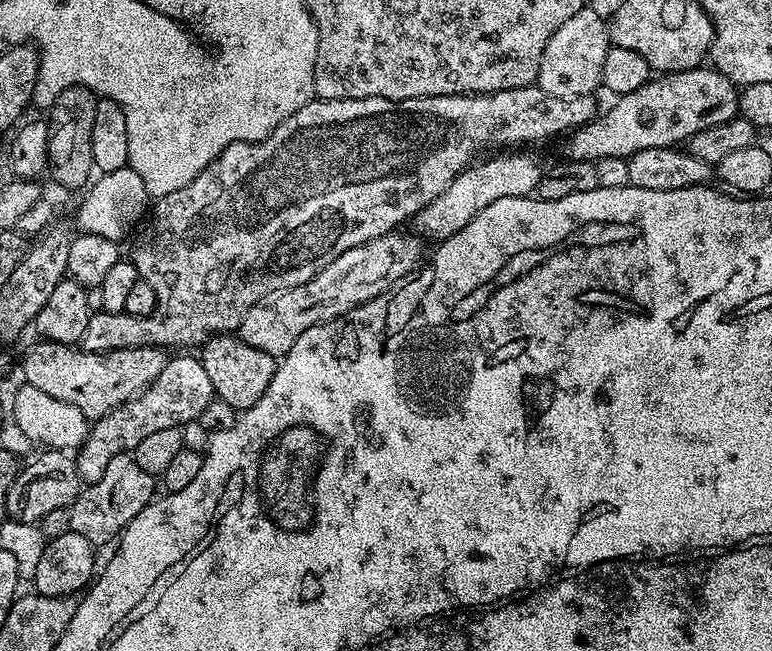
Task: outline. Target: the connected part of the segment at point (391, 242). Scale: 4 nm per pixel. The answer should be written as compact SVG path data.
M404 230L387 232L386 235L374 238L362 246L354 246L350 250L338 254L338 258L334 258L334 262L330 262L330 266L318 270L318 274L314 274L314 278L310 278L310 282L302 282L298 286L290 286L286 290L274 290L274 294L266 294L266 298L254 302L254 306L250 306L250 310L242 318L238 329L240 339L245 340L250 346L254 346L254 350L266 350L266 354L280 358L290 350L290 346L294 346L294 342L298 342L298 338L302 338L302 334L306 334L306 330L310 330L310 326L318 326L325 324L328 320L336 320L340 316L345 316L352 308L369 304L371 300L380 300L383 297L383 292L391 293L399 285L396 284L399 280L406 279L415 270L424 248L419 244L421 241L415 235L412 236L407 236Z

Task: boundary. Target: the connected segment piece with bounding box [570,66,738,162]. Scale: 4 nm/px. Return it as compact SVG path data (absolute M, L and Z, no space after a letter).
M701 66L682 70L681 72L665 72L659 78L638 86L630 94L619 97L609 112L601 111L596 119L584 124L571 133L571 159L597 161L602 158L627 158L638 154L640 150L655 148L675 148L692 139L698 130L710 130L710 126L725 124L738 116L738 88L730 78L726 78L715 67Z

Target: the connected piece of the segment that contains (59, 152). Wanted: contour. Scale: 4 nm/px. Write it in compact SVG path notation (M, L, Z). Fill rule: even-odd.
M70 86L66 90L62 90L62 94L58 94L58 98L47 113L47 175L52 176L53 182L61 184L64 188L82 187L81 189L83 189L93 179L94 154L90 151L90 142L94 131L94 110L97 99L96 93L90 91L89 88Z

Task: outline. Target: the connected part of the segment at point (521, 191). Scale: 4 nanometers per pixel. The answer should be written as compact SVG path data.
M512 150L507 154L500 154L504 156L496 156L493 160L481 159L462 169L458 178L454 178L454 182L450 182L450 186L446 186L446 190L442 190L442 194L434 198L434 202L422 206L422 210L416 213L415 231L421 237L429 236L432 242L439 242L458 234L462 226L466 226L466 222L482 214L482 210L486 210L490 202L498 202L498 198L532 196L540 181L542 167L528 152L531 151Z

